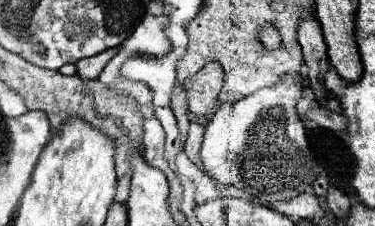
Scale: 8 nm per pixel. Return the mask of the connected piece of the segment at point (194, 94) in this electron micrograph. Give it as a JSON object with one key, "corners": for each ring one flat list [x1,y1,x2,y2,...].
{"corners":[[208,63,202,71,192,75,192,79,184,81,190,101,190,113,206,119,206,115,212,113,212,109,218,109,218,95,222,91,222,83,224,75,220,65,216,63]]}

